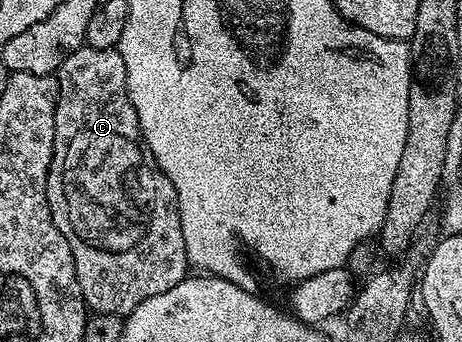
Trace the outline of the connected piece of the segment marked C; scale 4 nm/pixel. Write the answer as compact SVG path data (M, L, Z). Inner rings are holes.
M79 47L59 65L57 77L59 79L59 99L57 100L57 112L55 113L55 147L53 148L51 167L47 173L47 203L49 204L51 219L55 227L63 233L69 248L73 252L77 282L88 311L96 314L126 316L134 312L137 304L149 300L149 296L161 296L161 292L169 292L169 288L181 284L183 279L188 277L189 263L185 252L185 236L181 232L177 192L173 188L169 176L165 176L163 169L155 163L155 157L151 155L151 151L148 150L147 144L143 140L143 133L139 127L139 117L127 95L125 62L118 49Z

